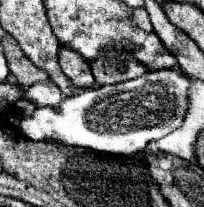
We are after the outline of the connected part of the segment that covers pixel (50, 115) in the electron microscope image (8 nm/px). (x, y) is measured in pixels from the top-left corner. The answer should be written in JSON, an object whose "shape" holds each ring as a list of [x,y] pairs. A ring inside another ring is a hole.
{"shape":[[[180,69],[148,71],[132,81],[84,89],[78,95],[64,97],[58,109],[38,107],[30,117],[22,119],[20,129],[32,141],[54,139],[54,143],[66,147],[130,157],[144,151],[150,141],[158,141],[182,125],[188,107],[188,87],[188,75]]]}

